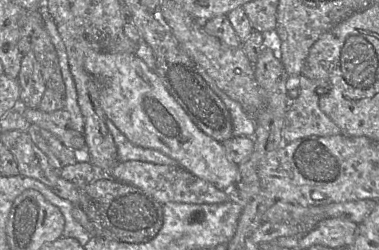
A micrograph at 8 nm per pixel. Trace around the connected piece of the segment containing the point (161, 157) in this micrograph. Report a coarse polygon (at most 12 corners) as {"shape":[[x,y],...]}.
{"shape":[[110,119],[105,123],[114,138],[119,163],[143,161],[177,164],[158,150],[131,143]]}

